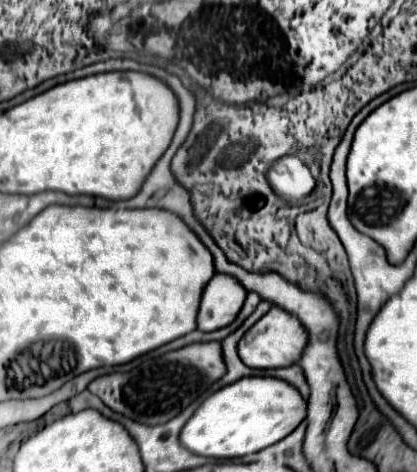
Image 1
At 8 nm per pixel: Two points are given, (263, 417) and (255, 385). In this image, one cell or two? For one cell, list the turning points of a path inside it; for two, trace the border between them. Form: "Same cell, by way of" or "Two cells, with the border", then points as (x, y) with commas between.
Same cell, by way of (261, 417)

